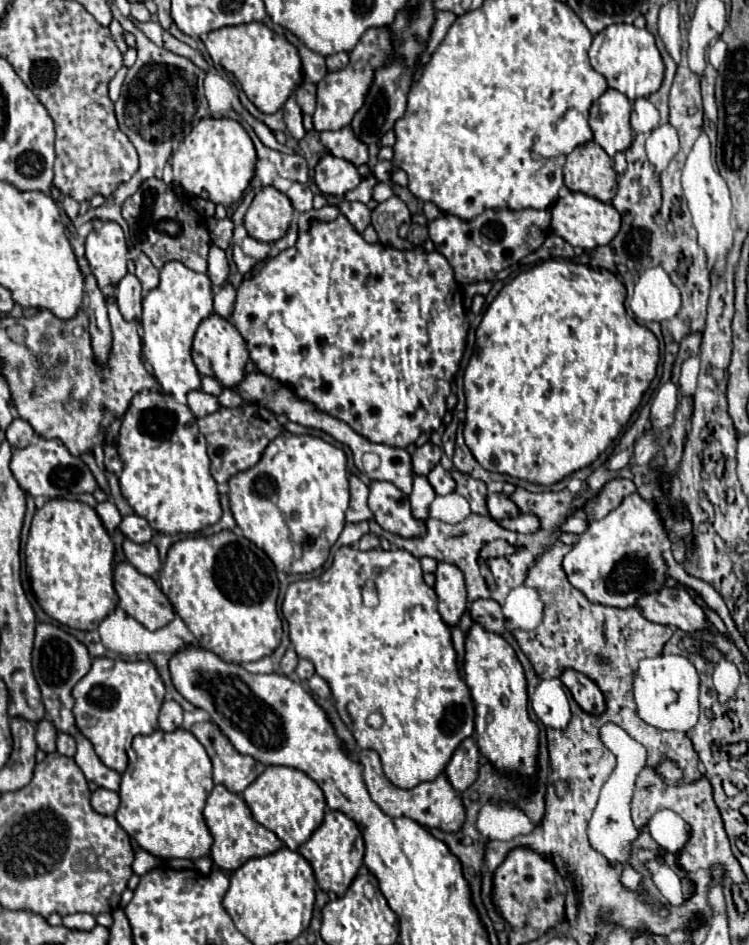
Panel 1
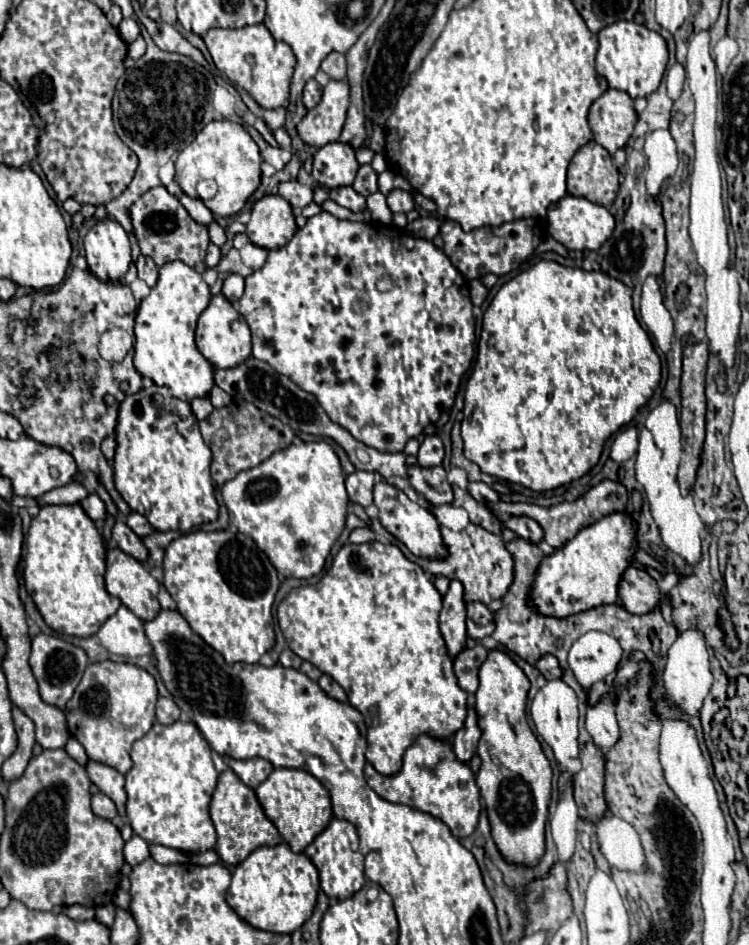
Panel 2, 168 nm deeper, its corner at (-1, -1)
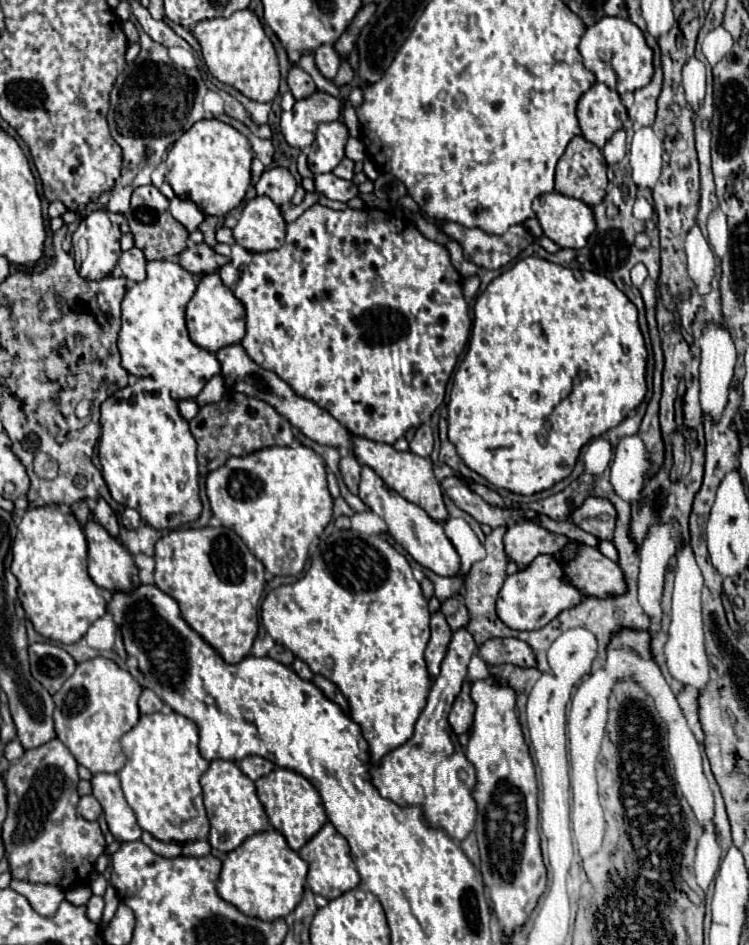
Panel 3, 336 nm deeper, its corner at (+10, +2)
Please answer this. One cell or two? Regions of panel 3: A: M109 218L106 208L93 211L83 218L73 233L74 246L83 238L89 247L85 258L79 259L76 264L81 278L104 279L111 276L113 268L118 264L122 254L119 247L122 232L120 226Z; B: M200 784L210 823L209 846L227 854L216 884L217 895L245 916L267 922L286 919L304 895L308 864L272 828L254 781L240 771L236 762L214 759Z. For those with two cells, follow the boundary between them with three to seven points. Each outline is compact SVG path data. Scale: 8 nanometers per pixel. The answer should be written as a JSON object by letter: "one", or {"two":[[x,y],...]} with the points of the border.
{"A":"one","B":{"two":[[272,828],[249,836],[227,854]]}}

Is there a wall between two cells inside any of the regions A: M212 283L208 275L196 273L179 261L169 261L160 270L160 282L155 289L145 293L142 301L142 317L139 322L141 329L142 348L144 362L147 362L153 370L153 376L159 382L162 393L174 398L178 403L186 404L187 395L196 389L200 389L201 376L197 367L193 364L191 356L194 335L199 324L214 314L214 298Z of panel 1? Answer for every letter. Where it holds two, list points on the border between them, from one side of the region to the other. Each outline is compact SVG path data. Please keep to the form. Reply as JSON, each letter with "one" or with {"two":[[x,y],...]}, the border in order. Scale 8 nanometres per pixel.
{"A":"one"}

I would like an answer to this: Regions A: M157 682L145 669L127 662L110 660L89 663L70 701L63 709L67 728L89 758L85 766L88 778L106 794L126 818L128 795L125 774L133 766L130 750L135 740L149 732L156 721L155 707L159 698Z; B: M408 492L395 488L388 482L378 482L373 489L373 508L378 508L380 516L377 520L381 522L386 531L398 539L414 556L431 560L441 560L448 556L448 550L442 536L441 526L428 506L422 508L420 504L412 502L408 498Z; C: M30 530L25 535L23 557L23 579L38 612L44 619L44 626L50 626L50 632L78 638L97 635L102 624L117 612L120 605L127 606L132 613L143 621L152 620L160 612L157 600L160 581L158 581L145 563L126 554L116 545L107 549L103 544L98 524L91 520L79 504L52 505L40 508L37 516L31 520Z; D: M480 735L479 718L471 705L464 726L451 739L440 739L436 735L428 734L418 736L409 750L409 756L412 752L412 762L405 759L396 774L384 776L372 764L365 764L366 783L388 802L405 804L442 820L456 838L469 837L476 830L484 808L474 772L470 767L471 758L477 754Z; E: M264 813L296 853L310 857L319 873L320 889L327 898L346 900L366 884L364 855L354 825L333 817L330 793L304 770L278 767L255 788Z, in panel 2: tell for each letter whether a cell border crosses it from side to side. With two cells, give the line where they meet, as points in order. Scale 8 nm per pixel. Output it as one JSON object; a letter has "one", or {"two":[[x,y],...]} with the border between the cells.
{"A":{"two":[[89,761],[98,761],[117,769],[124,775]]},"B":"one","C":{"two":[[107,549],[103,576],[105,589],[121,604]]},"D":{"two":[[451,739],[455,755],[460,760],[469,763]]},"E":{"two":[[332,816],[325,828],[303,850],[303,853]]}}

